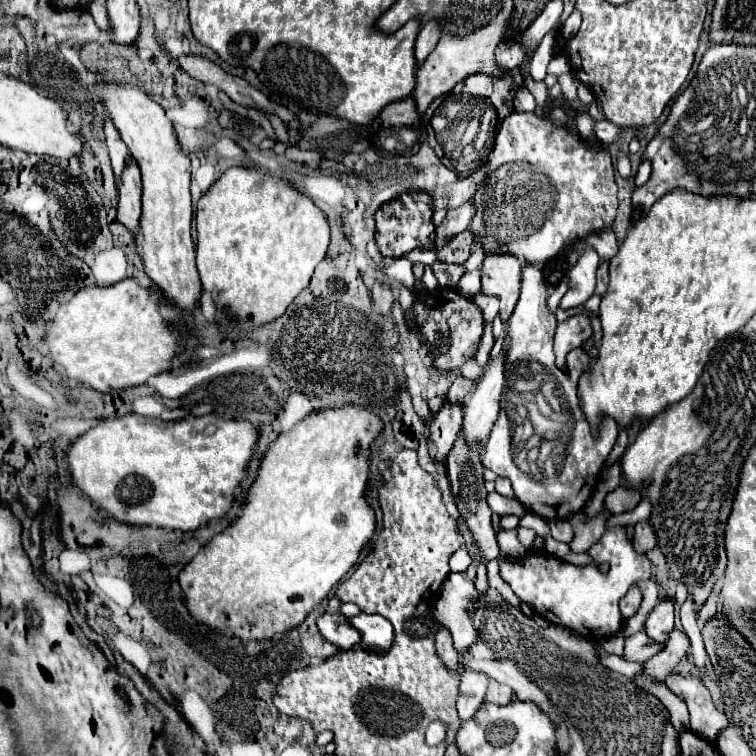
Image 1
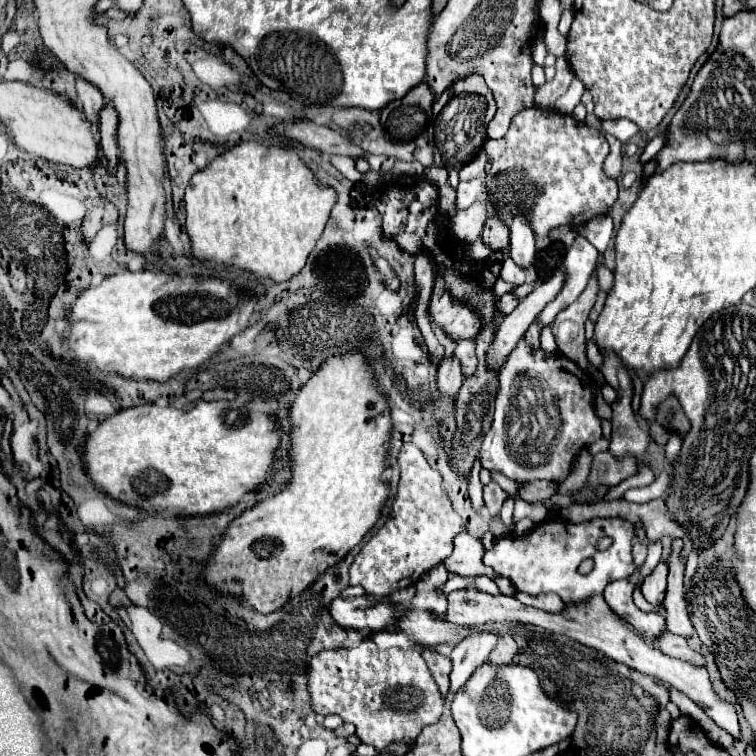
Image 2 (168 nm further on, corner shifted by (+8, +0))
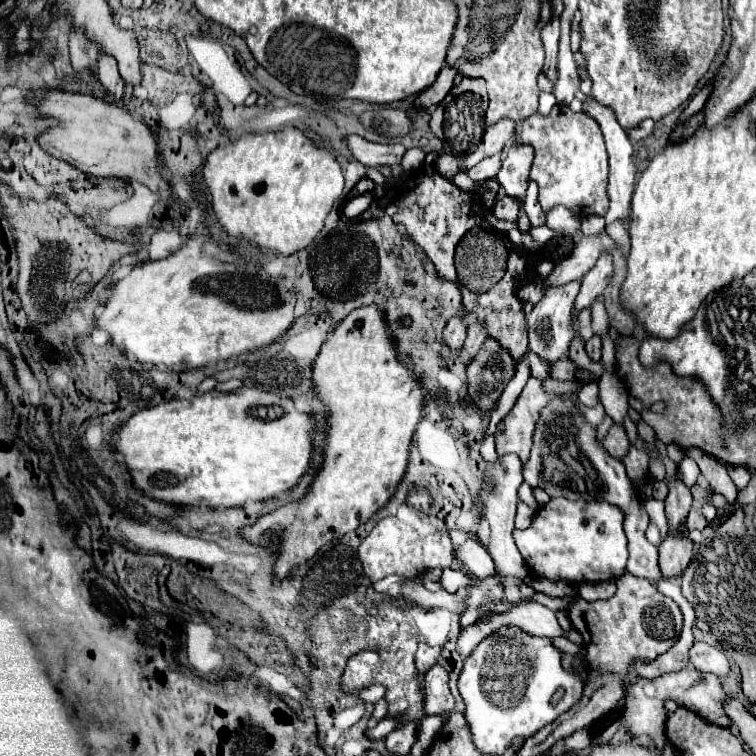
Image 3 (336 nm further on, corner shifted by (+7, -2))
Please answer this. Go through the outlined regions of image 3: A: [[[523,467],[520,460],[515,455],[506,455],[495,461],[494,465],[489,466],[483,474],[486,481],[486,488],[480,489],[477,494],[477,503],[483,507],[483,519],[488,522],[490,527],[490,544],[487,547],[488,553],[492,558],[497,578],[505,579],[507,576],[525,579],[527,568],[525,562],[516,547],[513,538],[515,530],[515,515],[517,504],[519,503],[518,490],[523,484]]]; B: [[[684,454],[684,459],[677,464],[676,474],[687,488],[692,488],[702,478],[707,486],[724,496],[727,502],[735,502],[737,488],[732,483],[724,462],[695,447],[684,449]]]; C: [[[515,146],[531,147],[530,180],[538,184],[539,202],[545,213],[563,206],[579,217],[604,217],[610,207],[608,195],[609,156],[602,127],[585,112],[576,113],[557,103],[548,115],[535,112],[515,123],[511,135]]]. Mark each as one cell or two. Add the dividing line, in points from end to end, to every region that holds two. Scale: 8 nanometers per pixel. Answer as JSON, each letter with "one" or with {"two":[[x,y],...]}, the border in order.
{"A":"one","B":{"two":[[685,455],[699,467],[701,477]]},"C":"one"}

